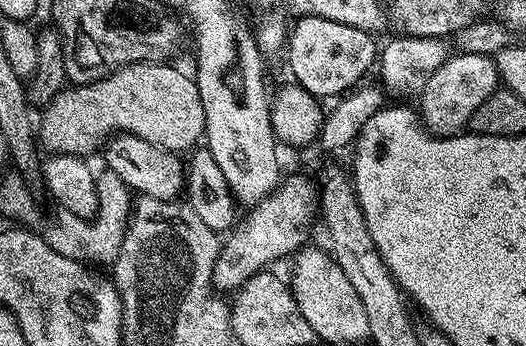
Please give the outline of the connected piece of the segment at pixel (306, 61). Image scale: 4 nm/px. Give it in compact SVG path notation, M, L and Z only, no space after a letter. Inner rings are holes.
M308 16L307 18L300 18L293 24L295 26L292 26L292 29L289 31L288 49L285 51L284 58L287 58L287 60L290 61L290 70L292 73L294 73L294 76L292 76L293 81L306 89L307 92L314 95L315 98L319 100L325 100L325 98L332 98L331 100L337 99L339 96L353 91L355 87L357 87L359 83L363 81L361 78L364 77L370 69L372 69L372 71L375 69L376 59L380 54L380 46L379 43L374 43L375 39L371 37L371 35L367 34L365 30L361 30L360 28L352 28L348 24L336 24L336 20L324 20L320 16Z

